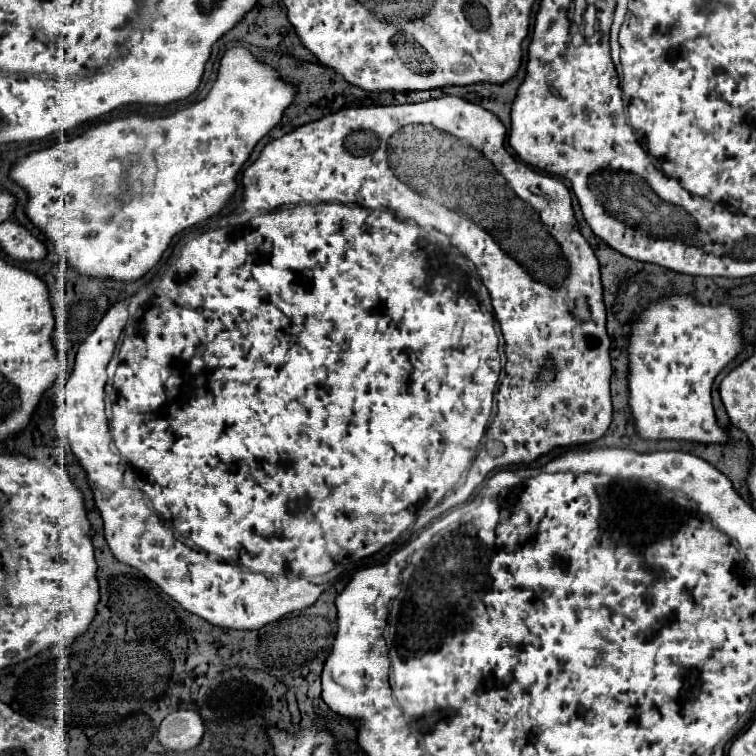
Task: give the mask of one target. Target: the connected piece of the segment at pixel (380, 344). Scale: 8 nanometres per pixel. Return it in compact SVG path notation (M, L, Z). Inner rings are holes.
M441 96L441 98L435 98L435 100L427 100L427 102L417 102L417 104L403 104L403 106L367 106L367 108L365 108L365 106L361 106L361 108L343 108L343 110L339 110L339 112L335 112L335 114L329 114L329 116L323 116L323 118L321 118L321 120L315 120L315 122L309 122L309 124L305 124L305 126L299 126L299 128L295 128L295 130L293 130L293 132L289 132L289 134L283 134L283 136L281 136L281 138L275 138L275 140L273 140L273 142L269 142L269 144L267 144L267 146L265 146L265 148L263 148L263 150L261 150L261 156L259 156L259 158L257 158L257 160L255 160L255 162L253 162L253 164L251 164L251 166L249 166L249 168L247 168L247 170L243 170L243 174L241 174L241 182L243 182L243 198L241 198L241 201L240 201L240 202L239 202L239 203L237 203L237 206L236 206L236 208L235 208L235 209L234 209L234 211L232 211L232 212L231 212L231 214L230 214L230 215L228 215L228 216L226 216L226 217L224 217L224 218L223 218L223 220L222 220L222 223L223 223L223 224L221 224L221 227L220 227L220 228L217 228L217 230L213 230L213 229L209 229L209 230L208 230L208 229L207 229L207 228L204 228L204 229L202 229L202 232L201 232L201 229L194 229L194 230L191 230L191 231L189 231L189 232L187 232L187 233L186 233L186 234L184 234L184 235L182 235L182 236L181 236L181 237L180 237L180 239L179 239L179 240L178 240L178 241L177 241L177 243L176 243L176 244L175 244L175 245L174 245L174 246L173 246L173 250L172 250L172 253L171 253L171 256L170 256L170 257L169 257L169 258L168 258L168 260L167 260L167 262L166 262L166 263L167 263L167 264L169 264L169 259L170 259L170 258L172 258L172 264L171 264L171 266L170 266L170 265L164 265L164 269L165 269L165 268L167 268L167 269L168 269L168 270L167 270L167 271L164 271L164 272L163 272L163 270L162 270L162 271L158 271L158 272L159 272L159 273L156 273L156 275L155 275L155 276L154 276L154 278L153 278L153 281L152 281L152 282L150 282L150 283L148 283L148 284L146 284L146 285L145 285L145 286L144 286L144 287L143 287L143 289L141 289L141 290L140 290L140 291L138 291L138 292L137 292L137 293L135 293L135 294L133 294L133 295L131 295L131 296L129 296L129 297L127 297L127 298L129 298L129 299L130 299L130 301L129 301L129 302L127 302L127 300L123 300L123 302L117 302L117 304L113 304L113 306L111 306L111 308L109 308L109 310L107 310L107 314L105 314L105 316L103 316L103 318L101 318L101 322L99 322L99 324L97 324L97 328L95 328L95 330L93 330L93 332L91 332L91 334L89 334L89 336L87 336L87 338L85 338L85 340L83 340L83 342L81 342L81 346L79 346L79 350L77 350L77 356L75 356L75 368L73 368L73 372L71 372L71 374L69 374L69 376L67 376L67 380L65 380L65 386L63 386L63 390L65 390L65 400L63 400L63 404L61 404L61 406L59 406L59 408L57 408L57 412L55 412L55 420L57 420L57 422L55 422L55 430L57 430L57 434L59 434L59 438L61 438L61 440L65 440L65 442L69 442L69 446L71 446L71 450L73 450L73 454L75 454L75 456L77 456L77 460L79 460L79 464L81 464L81 468L83 468L83 470L85 470L85 474L87 474L87 480L89 480L89 486L91 486L91 490L93 490L93 498L95 498L95 508L97 508L97 510L99 510L99 514L101 514L101 518L103 518L103 528L105 528L105 540L107 540L107 544L109 544L109 548L111 548L111 552L113 552L113 556L115 556L115 558L117 558L117 560L119 560L119 562L123 562L123 564L127 564L127 566L133 566L133 568L137 568L137 570L139 570L139 572L141 572L141 574L143 574L143 576L147 576L147 578L149 578L149 580L151 580L151 582L155 582L155 584L157 584L157 586L159 586L159 588L161 588L161 590L163 590L163 592L165 592L165 594L169 594L169 596L171 596L171 598L173 598L173 600L175 600L175 602L177 602L177 604L181 604L181 606L183 606L183 608L185 608L185 610L187 610L187 612L191 612L191 614L195 614L195 616L199 616L199 618L203 618L203 620L207 620L207 622L209 622L209 624L215 624L215 626L219 626L219 628L227 628L227 630L255 630L255 628L263 628L263 626L265 626L265 624L269 624L269 622L275 622L275 620L279 620L279 618L283 618L283 616L285 616L285 614L291 614L291 612L299 612L299 610L305 610L305 608L309 608L309 604L315 604L315 602L317 602L317 596L295 596L295 592L275 592L275 596L267 596L267 584L271 584L271 578L275 578L275 576L277 576L277 574L293 574L293 576L299 576L299 578L307 578L307 580L309 580L309 582L313 582L313 584L319 584L319 592L323 592L323 590L326 590L326 589L327 589L327 588L328 588L328 587L329 587L329 586L330 586L330 585L331 585L331 584L332 584L332 583L333 583L333 582L335 582L335 581L336 581L336 580L337 580L337 579L338 579L338 578L339 578L339 577L340 577L340 576L341 576L341 575L342 575L342 574L344 574L344 573L345 573L345 572L347 572L347 571L348 571L348 569L347 569L347 568L353 568L353 567L347 567L347 566L353 566L353 565L352 565L352 564L354 564L354 563L347 563L347 562L353 562L353 561L354 561L354 560L361 560L361 558L367 558L367 556L371 556L371 554L375 554L375 552L379 552L379 550L381 550L381 548L383 548L383 546L387 546L387 544L391 544L391 542L393 542L393 540L397 540L397 538L399 538L399 536L401 536L401 534L403 534L403 532L405 532L405 530L407 530L407 528L409 528L409 526L411 526L411 524L413 524L413 522L415 522L415 520L417 520L417 516L419 516L419 510L421 510L421 508L423 508L423 506L425 506L425 504L427 504L427 503L433 503L433 505L431 505L431 506L433 506L433 511L435 511L435 512L433 512L433 514L439 514L439 516L441 516L441 514L443 514L443 512L447 512L447 510L451 510L451 508L455 508L455 506L459 506L459 504L463 504L463 502L467 502L467 500L469 500L469 496L471 496L471 494L473 494L473 490L475 490L475 488L477 488L477 486L479 486L479 484L483 484L483 480L485 480L485 478L487 478L487 474L489 474L489 472L491 472L491 470L495 470L495 468L505 468L505 466L513 466L513 464L517 464L517 460L523 460L523 462L519 462L519 464L531 464L531 462L535 462L535 460L537 460L537 458L539 458L539 456L543 456L543 454L547 454L547 452L551 452L551 450L553 450L553 448L573 448L573 446L585 446L585 444L589 444L589 442L595 442L595 440L599 440L599 438L601 438L601 436L603 436L603 434L605 434L605 432L607 432L607 428L609 428L609 424L611 424L611 396L609 396L609 378L611 378L611 362L609 362L609 344L611 344L611 342L609 342L609 336L607 336L607 330L605 330L605 306L603 306L603 296L601 296L601 280L599 280L599 262L597 262L597 258L595 258L595 252L593 252L593 250L591 250L591 246L589 246L589 244L587 244L587 240L585 240L585 238L583 238L583 236L581 236L581 232L579 232L579 228L577 228L577 220L575 220L575 214L573 214L573 208L571 208L571 194L569 194L569 188L567 188L567 186L565 186L565 184L563 184L563 182L561 182L561 180L557 180L557 178L551 178L551 176L549 176L549 174L543 174L543 172L537 172L537 170L533 170L533 168L531 168L531 166L527 166L527 164L523 164L523 162L519 162L519 160L515 160L515 158L513 158L513 156L511 156L511 154L509 154L509 152L507 152L507 150L505 150L505 126L503 126L503 124L501 124L501 120L499 120L499 118L497 118L497 116L495 116L495 114L493 114L493 112L489 112L489 110L485 110L485 108L481 108L481 106L479 106L479 104L473 104L473 102L471 102L471 101L468 101L468 100L463 100L463 98L455 98L455 96ZM405 124L431 124L431 126L435 126L435 128L439 128L439 130L443 130L443 132L447 132L447 134L451 134L451 136L455 136L455 138L461 138L461 140L467 140L467 142L469 142L469 144L471 144L471 146L473 146L473 148L479 148L479 152L483 152L483 156L489 156L489 160L491 160L491 164L495 164L495 168L499 168L499 172L503 172L503 178L505 178L505 180L507 180L507 186L509 186L509 188L511 188L511 190L513 190L513 192L515 192L515 194L517 194L517 196L521 196L521 198L523 198L523 200L527 200L527 204L531 204L531 206L533 206L533 208L535 208L535 210L537 210L537 212L539 212L539 214L541 214L541 220L543 220L543 222L545 222L545 224L547 224L547 226L549 226L549 228L551 228L551 234L553 234L553 236L555 236L555 240L557 240L557 242L559 242L559 246L561 246L561 248L563 248L563 250L561 250L561 248L559 248L559 256L555 256L555 264L551 264L551 268L523 268L523 264L517 264L517 262L513 262L513 260L511 260L511 258L509 258L509 256L507 256L507 254L505 254L505 252L503 252L503 250L501 250L501 248L499 248L499 244L495 244L495 240L491 240L491 236L487 236L487 232L485 232L485 230L483 230L483 228L481 228L481 226L477 226L477 224L475 224L475 222L471 222L471 220L469 220L469 218L465 218L465 216L463 216L463 214L459 214L459 212L455 212L455 210L449 210L449 208L445 208L445 206L441 206L441 204L435 204L435 202L433 202L433 200L431 200L431 198L427 198L427 196L421 196L421 194L417 194L417 192L415 192L415 190L411 190L411 188L409 188L409 186L407 186L407 184L403 184L403 182L401 182L401 180L399 180L399 178L397 178L397 176L395 176L395 174L393 174L393 170L391 170L391 168L389 168L389 164L387 164L387 140L389 140L389 136L391 136L391 134L395 134L395 132L397 132L397 130L399 130L399 128L401 128L401 126L405 126ZM379 208L387 208L387 210L393 210L393 212L395 212L395 214L397 214L397 216L403 216L403 218L405 218L405 220L415 220L415 222L417 222L417 224L411 224L411 222L403 222L403 220L401 220L401 218L397 218L397 216L395 216L395 214L379 214ZM455 246L457 246L457 248L459 248L459 250L463 250L463 252L465 252L465 256L467 256L467 258L469 258L469 260L471 260L471 262L473 262L473 264L475 264L475 266L477 266L477 272L479 272L479 278L481 278L481 282L483 282L483 284L485 284L485 286L487 286L487 290L489 290L489 292L491 292L491 298L493 298L493 310L495 310L495 316L497 316L497 318L499 318L499 322L501 322L501 334L503 334L503 338L505 338L505 354L507 354L507 364L505 364L505 372L503 372L503 374L501 374L501 380L499 380L499 372L501 372L501 364L499 364L499 350L497 350L497 346L499 346L499 336L497 336L497 322L495 322L495 316L493 316L493 314L491 314L491 300L489 300L489 294L485 294L485 292L481 292L481 290L483 290L483 286L481 286L481 284L479 284L479 280L477 280L477 278L475 278L475 274L471 274L471 270L469 270L469 262L467 262L467 258L465 258L465 256L463 256L463 254L461 254L461 252L459 252L459 250L457 250L457 248L455 248ZM579 298L583 298L583 300L585 300L585 304L587 304L587 310L589 310L589 316L587 316L587 318L575 318L575 316L571 316L571 312L573 312L573 308L575 308L575 302L579 302ZM130 303L140 303L140 305L139 305L139 310L137 310L137 312L135 312L135 314L133 314L133 315L132 315L132 314L130 314L130 313L129 313L129 311L128 311L128 308L127 308L127 307L128 307L128 305L130 305ZM497 380L499 380L499 388L497 388L497 394L495 394L495 398L497 398L497 414L495 414L495 416L493 416L493 420L491 420L491 424L489 424L489 414L491 414L491 398L493 398L493 392L495 392L495 386L497 386Z

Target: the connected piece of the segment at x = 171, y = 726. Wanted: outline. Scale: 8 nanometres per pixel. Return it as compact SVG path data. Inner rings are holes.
M177 710L171 712L159 726L159 744L167 752L183 754L193 750L203 736L203 720L193 710Z

